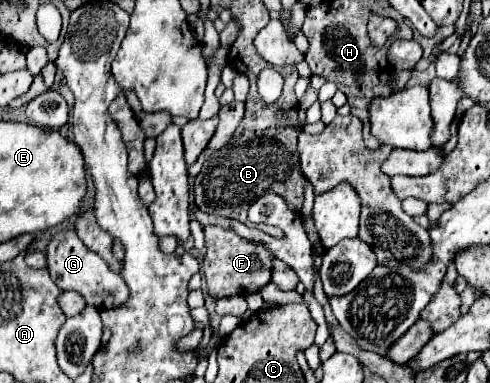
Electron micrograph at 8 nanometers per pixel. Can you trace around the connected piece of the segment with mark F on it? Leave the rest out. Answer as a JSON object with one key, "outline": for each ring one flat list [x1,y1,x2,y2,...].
{"outline":[[203,226,203,230,205,230,207,252,201,260,201,268,211,296,223,298,235,294,251,294,251,292,259,292,265,284,271,282,271,264,275,256,265,244,241,238,233,228]]}

